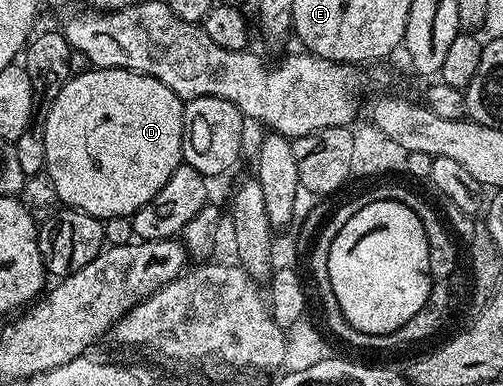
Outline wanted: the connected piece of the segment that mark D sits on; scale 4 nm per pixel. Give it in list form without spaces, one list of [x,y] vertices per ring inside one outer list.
[[[97,67],[87,68],[87,73],[71,76],[66,85],[56,95],[52,107],[44,114],[44,120],[41,122],[42,134],[44,135],[44,155],[46,156],[45,174],[50,177],[55,185],[56,195],[59,196],[61,204],[71,209],[79,209],[88,215],[99,219],[107,217],[128,217],[133,218],[144,203],[148,203],[172,179],[172,171],[176,171],[178,165],[183,164],[182,160],[182,132],[184,131],[184,115],[182,107],[183,98],[178,97],[160,79],[152,79],[143,73],[137,73],[131,69],[99,69]]]

